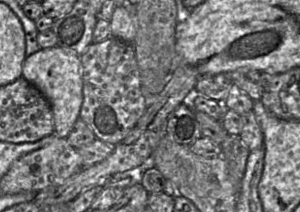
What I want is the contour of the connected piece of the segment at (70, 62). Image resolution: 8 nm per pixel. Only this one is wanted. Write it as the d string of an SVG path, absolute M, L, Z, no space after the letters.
M60 47L40 49L27 56L22 68L22 77L33 84L51 105L54 119L54 134L67 138L79 119L83 102L83 79L80 56L66 52Z

